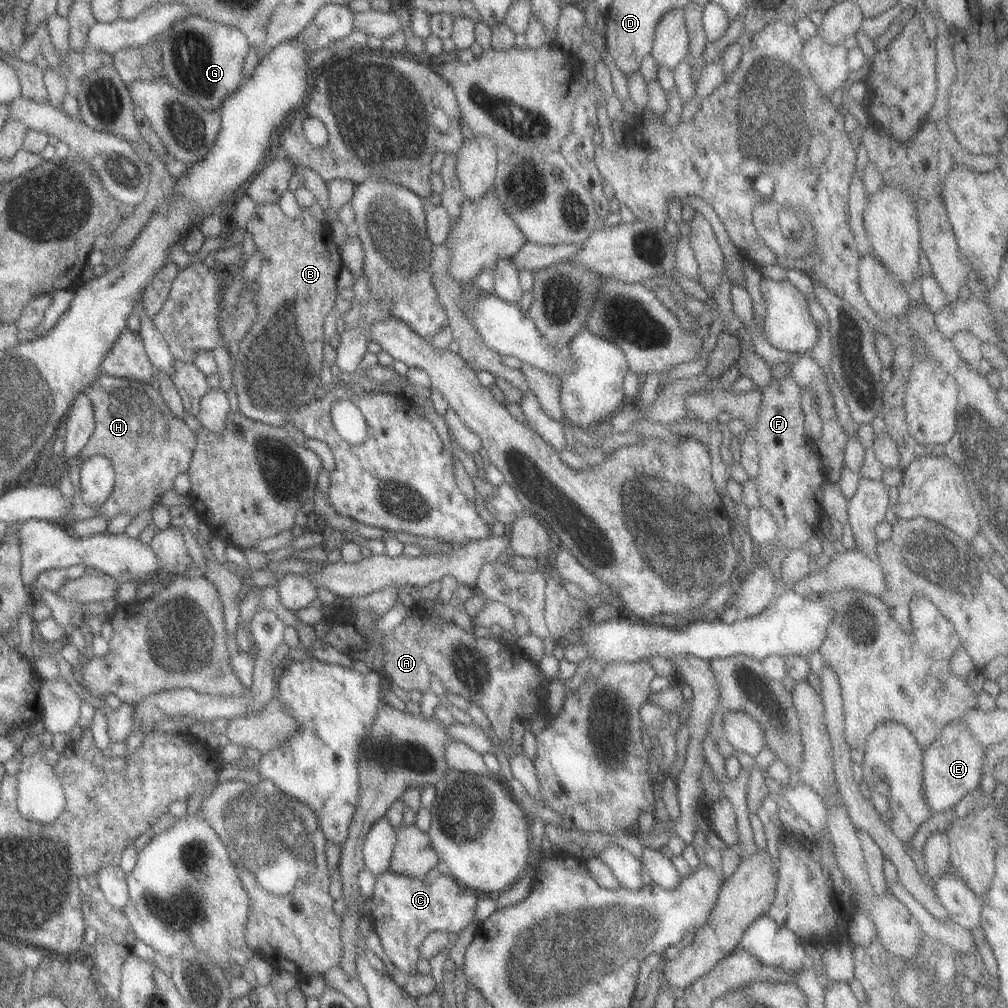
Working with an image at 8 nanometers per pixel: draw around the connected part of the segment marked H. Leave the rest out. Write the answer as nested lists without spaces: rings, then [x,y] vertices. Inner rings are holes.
[[[99,373],[94,382],[83,391],[85,397],[92,404],[95,424],[90,439],[87,440],[83,449],[77,454],[75,460],[67,461],[66,472],[73,489],[73,496],[70,501],[70,512],[75,520],[85,520],[94,516],[102,516],[109,521],[116,514],[126,512],[129,518],[133,519],[139,512],[151,512],[154,506],[159,503],[159,496],[163,492],[173,490],[173,481],[177,475],[187,471],[189,459],[195,447],[196,436],[190,432],[184,422],[171,416],[169,410],[163,404],[159,392],[156,391],[154,384],[145,384],[125,378],[115,378],[107,374]],[[90,456],[101,456],[107,458],[114,471],[114,480],[111,492],[107,500],[99,507],[89,508],[77,492],[78,476],[80,468],[79,460],[84,461]]]

